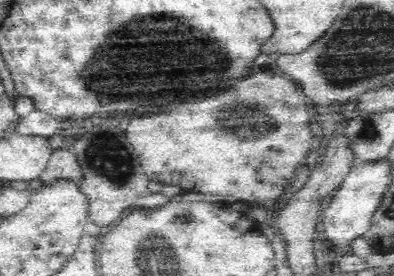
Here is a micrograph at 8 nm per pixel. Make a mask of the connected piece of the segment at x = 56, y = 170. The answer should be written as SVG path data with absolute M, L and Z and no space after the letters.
M64 146L54 150L39 178L42 185L52 184L59 179L67 179L79 186L83 179L83 172L79 169L72 148Z

